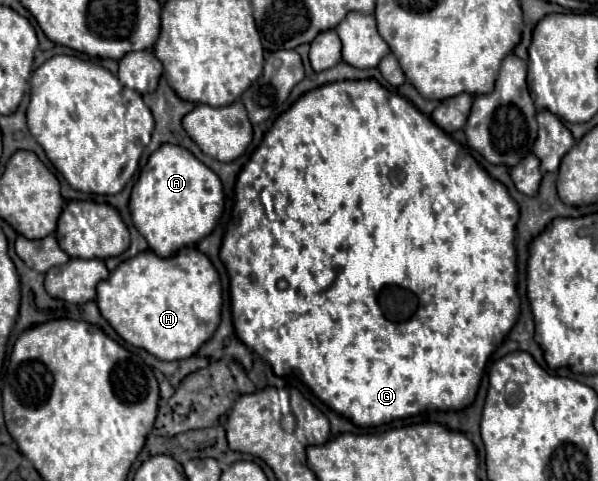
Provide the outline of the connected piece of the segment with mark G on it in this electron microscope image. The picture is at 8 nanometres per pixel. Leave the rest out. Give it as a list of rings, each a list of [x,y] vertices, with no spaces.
[[[367,79],[367,81],[337,81],[337,83],[327,83],[323,87],[317,87],[305,95],[301,95],[291,109],[287,109],[283,115],[277,117],[277,121],[273,123],[273,127],[269,129],[269,133],[263,137],[261,145],[257,147],[257,151],[251,155],[249,163],[243,167],[239,179],[237,179],[237,187],[235,187],[235,195],[237,195],[237,203],[235,203],[235,217],[239,219],[237,223],[231,223],[231,227],[227,229],[223,243],[221,243],[221,261],[225,263],[229,277],[231,277],[231,309],[233,309],[233,325],[235,325],[235,335],[239,341],[243,341],[243,345],[247,345],[251,351],[255,351],[261,359],[265,359],[269,363],[269,367],[273,369],[273,373],[277,377],[285,377],[285,375],[299,375],[301,381],[317,395],[317,399],[321,399],[329,409],[337,411],[339,415],[343,415],[345,419],[353,421],[355,425],[361,427],[375,427],[375,425],[383,425],[389,423],[393,419],[403,419],[403,417],[411,417],[417,415],[421,411],[427,409],[439,409],[439,411],[461,411],[467,405],[473,403],[475,393],[479,389],[479,381],[483,377],[485,365],[491,357],[491,353],[505,341],[509,329],[515,325],[517,317],[519,317],[519,305],[513,305],[513,299],[517,299],[517,255],[515,255],[515,225],[519,221],[519,205],[517,201],[509,195],[507,187],[499,181],[495,181],[493,177],[489,177],[489,173],[473,159],[473,155],[469,151],[465,151],[451,135],[447,135],[443,129],[439,129],[427,115],[423,115],[411,101],[407,101],[405,97],[401,97],[397,91],[393,89],[385,89],[381,87],[375,79]]]

